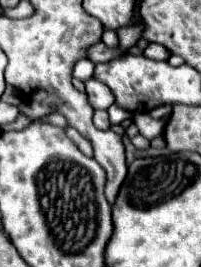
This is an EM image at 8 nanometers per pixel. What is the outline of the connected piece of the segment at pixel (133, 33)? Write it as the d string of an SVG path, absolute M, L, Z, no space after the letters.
M141 19L137 25L118 29L119 46L122 51L127 51L141 39L143 27L144 25Z

